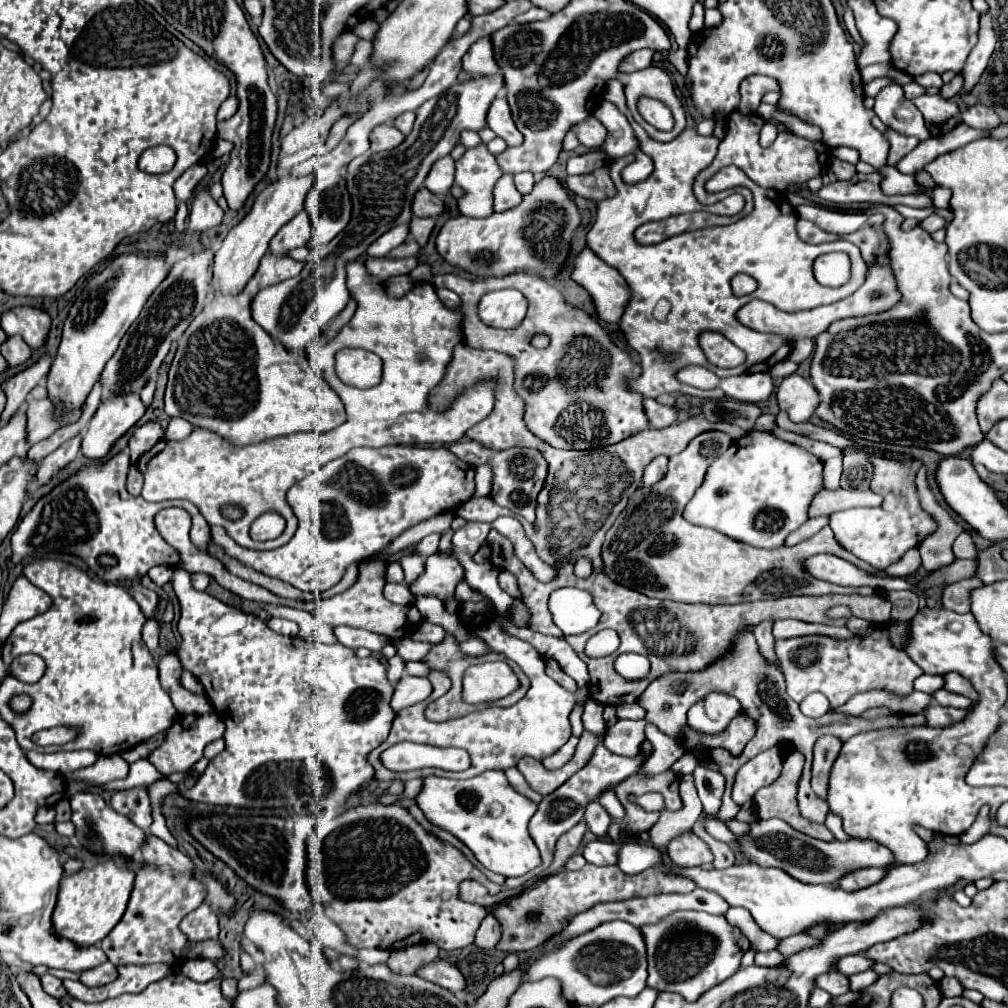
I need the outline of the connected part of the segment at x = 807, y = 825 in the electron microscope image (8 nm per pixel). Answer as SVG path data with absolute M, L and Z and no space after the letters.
M798 750L790 753L784 759L784 770L782 770L780 778L774 784L770 784L754 794L758 816L762 820L780 818L780 820L788 822L794 830L808 834L810 838L832 842L834 836L830 834L830 830L826 826L814 826L812 822L806 822L798 814L796 786L798 786L800 774L802 774L802 766L804 766L804 758Z

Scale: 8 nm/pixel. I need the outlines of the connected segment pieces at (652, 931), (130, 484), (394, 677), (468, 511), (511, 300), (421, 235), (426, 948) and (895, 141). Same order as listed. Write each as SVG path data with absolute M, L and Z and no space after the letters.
M678 910L664 916L656 924L640 928L648 950L648 980L646 986L662 992L678 992L686 1000L698 1000L706 990L730 978L738 968L744 952L750 948L748 938L726 922L724 916L706 912Z
M132 466L132 468L130 468L130 472L128 472L126 488L128 488L128 492L130 492L132 496L140 496L140 488L142 488L142 474L140 474L140 470L138 470L136 466Z
M394 656L394 658L388 660L388 664L390 664L390 668L388 668L386 676L388 676L388 680L390 680L392 684L396 684L396 682L402 678L402 674L404 674L404 660L398 658L398 656Z
M472 498L466 504L462 504L456 510L458 516L464 516L466 520L476 520L476 522L492 522L498 516L506 516L506 510L500 508L494 500L490 498Z
M518 290L486 294L480 300L480 318L490 326L518 326L527 308L527 299Z
M412 218L410 220L410 236L420 244L420 246L424 246L426 242L428 242L428 238L430 238L430 232L432 232L432 228L434 228L434 218Z
M432 942L412 944L412 946L408 946L408 948L390 952L390 958L388 958L386 964L388 964L394 972L412 974L418 966L436 960L436 958L438 958L438 952L440 952L440 950L438 950L436 944L432 944Z
M872 118L872 124L874 128L878 128L890 142L890 154L888 154L888 166L896 166L908 152L912 152L916 146L918 146L918 140L916 138L910 138L910 136L902 136L890 128L886 128L880 118Z

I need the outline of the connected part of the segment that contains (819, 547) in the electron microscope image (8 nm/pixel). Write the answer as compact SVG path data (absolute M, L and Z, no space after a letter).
M706 432L690 442L690 446L670 458L666 476L650 488L640 486L608 530L602 546L604 574L622 586L638 590L650 598L704 604L740 604L780 596L820 596L820 594L854 594L852 586L826 584L812 578L800 560L814 554L828 553L851 562L867 572L877 572L834 540L830 528L822 528L812 538L795 546L774 550L752 548L744 542L716 534L712 528L698 528L682 518L682 510L694 492L702 486L708 466L730 446L724 432Z

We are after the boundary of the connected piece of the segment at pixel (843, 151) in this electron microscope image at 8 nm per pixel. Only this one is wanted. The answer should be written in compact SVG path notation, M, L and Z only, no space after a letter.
M849 147L833 148L832 156L838 158L838 160L850 162L850 164L856 164L856 162L859 162L859 153L856 152L855 149Z

